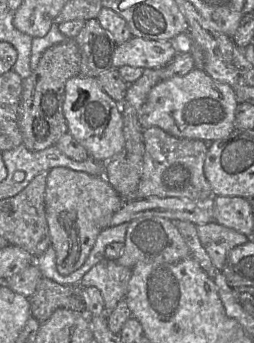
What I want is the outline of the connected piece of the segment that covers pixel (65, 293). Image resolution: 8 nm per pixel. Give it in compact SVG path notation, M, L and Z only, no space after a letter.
M43 277L28 299L31 314L40 323L48 320L59 308L87 314L87 296L80 282L59 284Z

